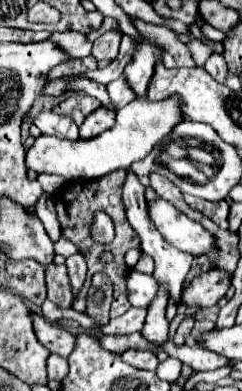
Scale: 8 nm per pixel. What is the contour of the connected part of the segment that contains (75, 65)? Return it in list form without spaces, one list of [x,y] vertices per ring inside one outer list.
[[[86,56],[86,58],[72,58],[70,62],[62,62],[62,66],[54,66],[54,70],[50,70],[48,78],[54,80],[54,78],[60,78],[64,74],[82,74],[86,70],[96,70],[96,60],[92,56]]]

